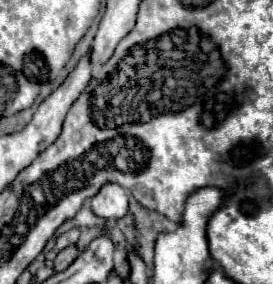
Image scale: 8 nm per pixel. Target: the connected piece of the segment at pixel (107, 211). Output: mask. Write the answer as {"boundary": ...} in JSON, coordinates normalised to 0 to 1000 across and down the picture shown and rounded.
{"boundary":[[[388,644],[337,701],[337,743],[381,771],[440,771],[469,743],[469,673],[432,644]]]}

